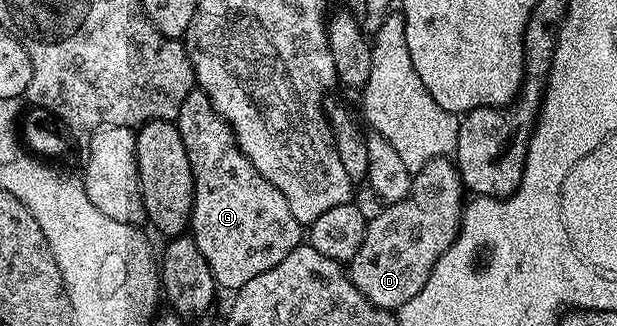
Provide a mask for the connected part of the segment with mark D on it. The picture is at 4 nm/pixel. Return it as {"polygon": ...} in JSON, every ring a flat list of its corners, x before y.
{"polygon":[[451,158,432,159,421,171,415,172,412,190,398,203,389,203,376,216,367,220,364,229,364,240,358,253,350,261,352,283,359,291,379,307,398,309,426,285,438,257,450,249,456,236,461,232,461,220,466,206,466,188,461,182,460,173]]}

